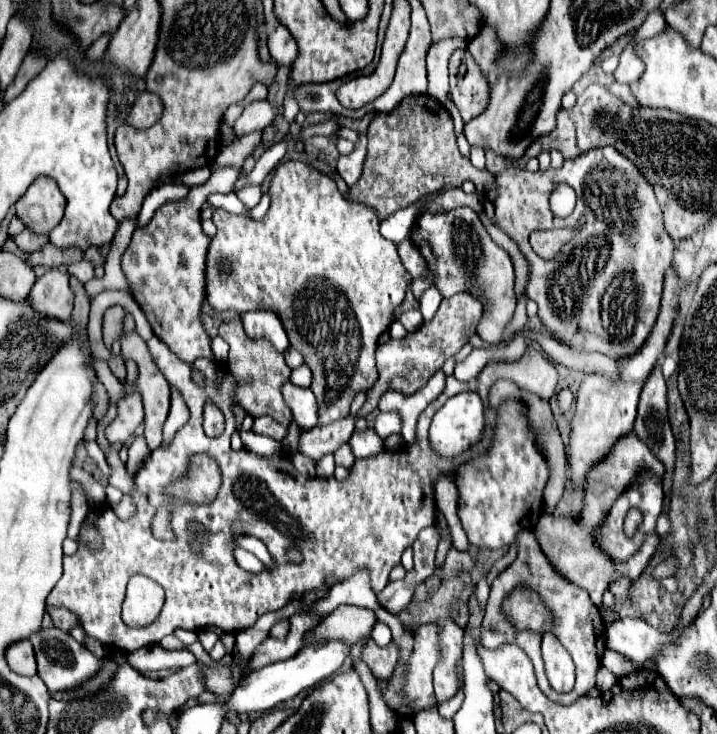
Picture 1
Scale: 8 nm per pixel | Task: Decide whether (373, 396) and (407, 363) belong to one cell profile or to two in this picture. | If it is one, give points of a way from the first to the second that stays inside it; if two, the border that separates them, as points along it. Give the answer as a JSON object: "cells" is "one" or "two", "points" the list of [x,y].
{"cells":"one","points":[[395,369]]}

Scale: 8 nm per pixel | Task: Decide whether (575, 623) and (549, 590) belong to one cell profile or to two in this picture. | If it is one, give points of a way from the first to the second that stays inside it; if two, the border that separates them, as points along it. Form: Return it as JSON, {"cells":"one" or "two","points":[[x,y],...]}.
{"cells":"one","points":[[558,609]]}

